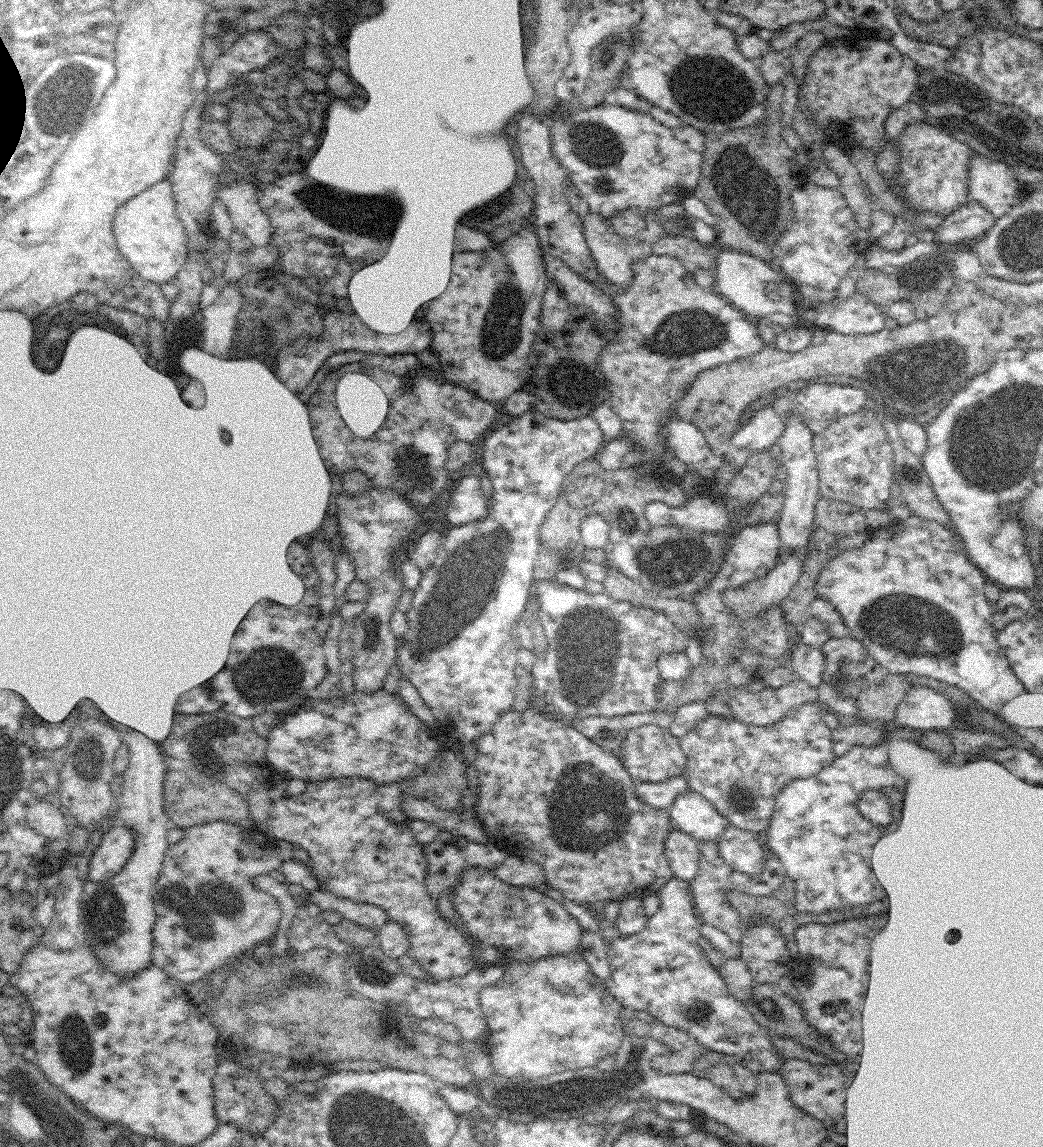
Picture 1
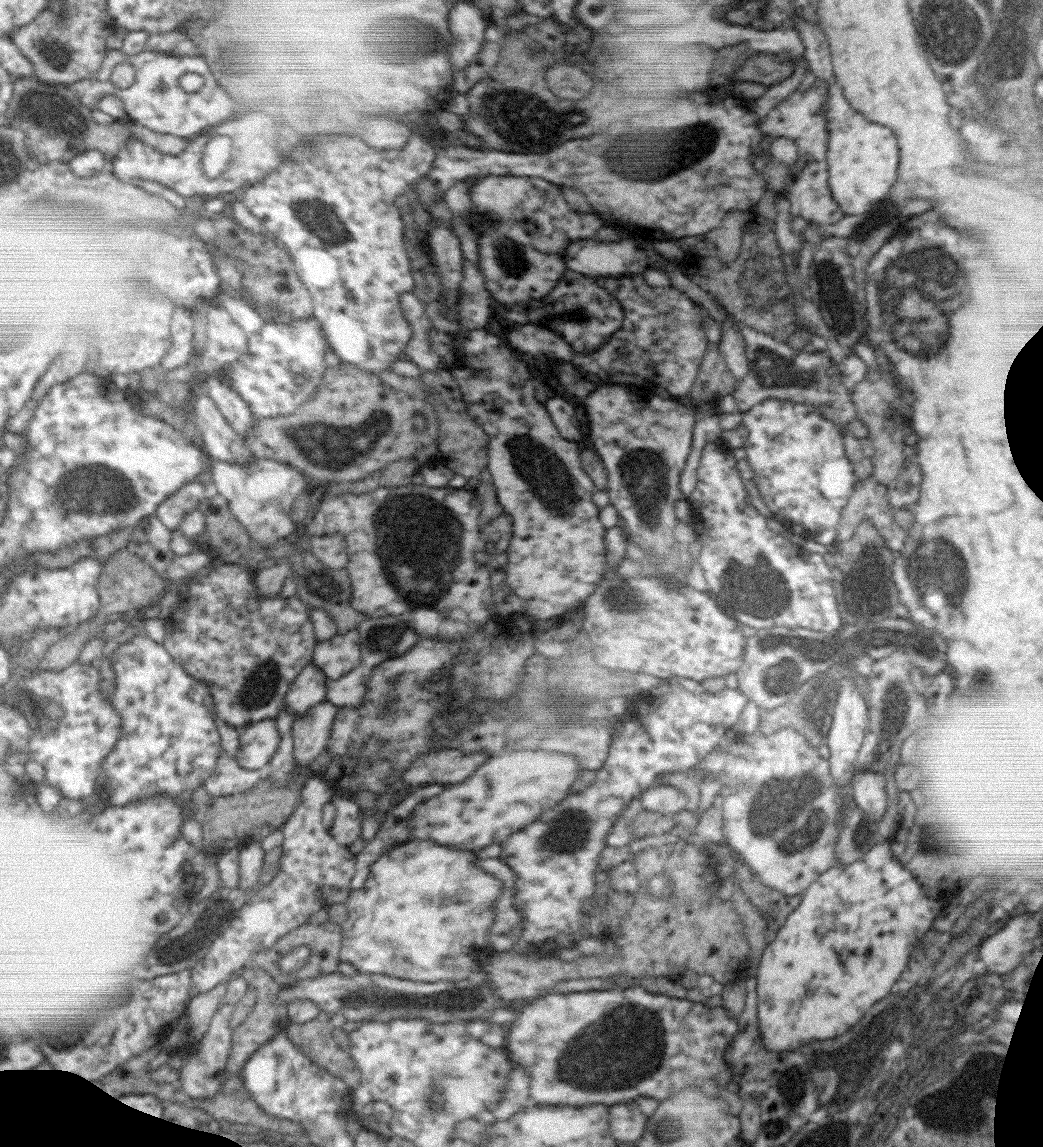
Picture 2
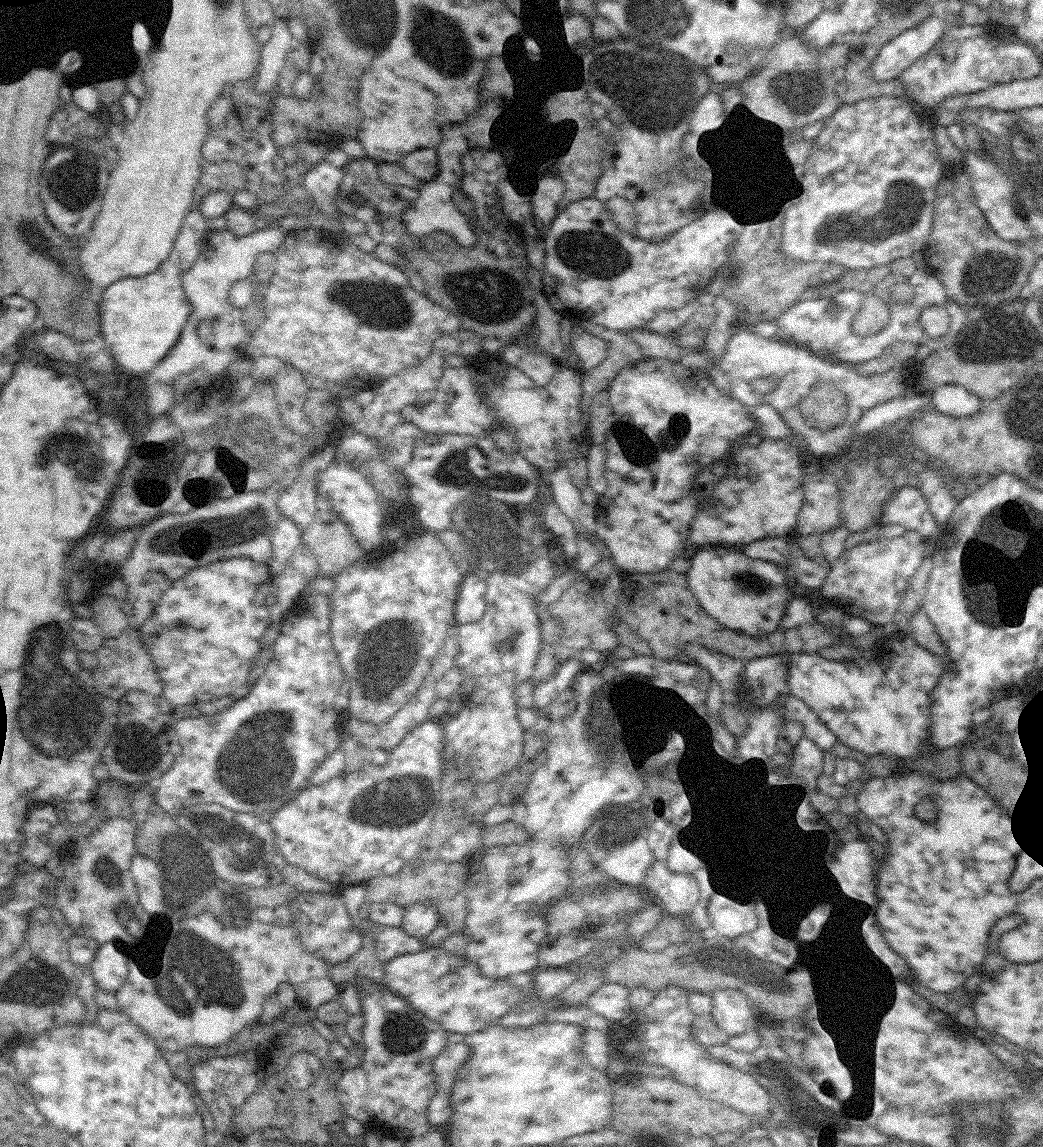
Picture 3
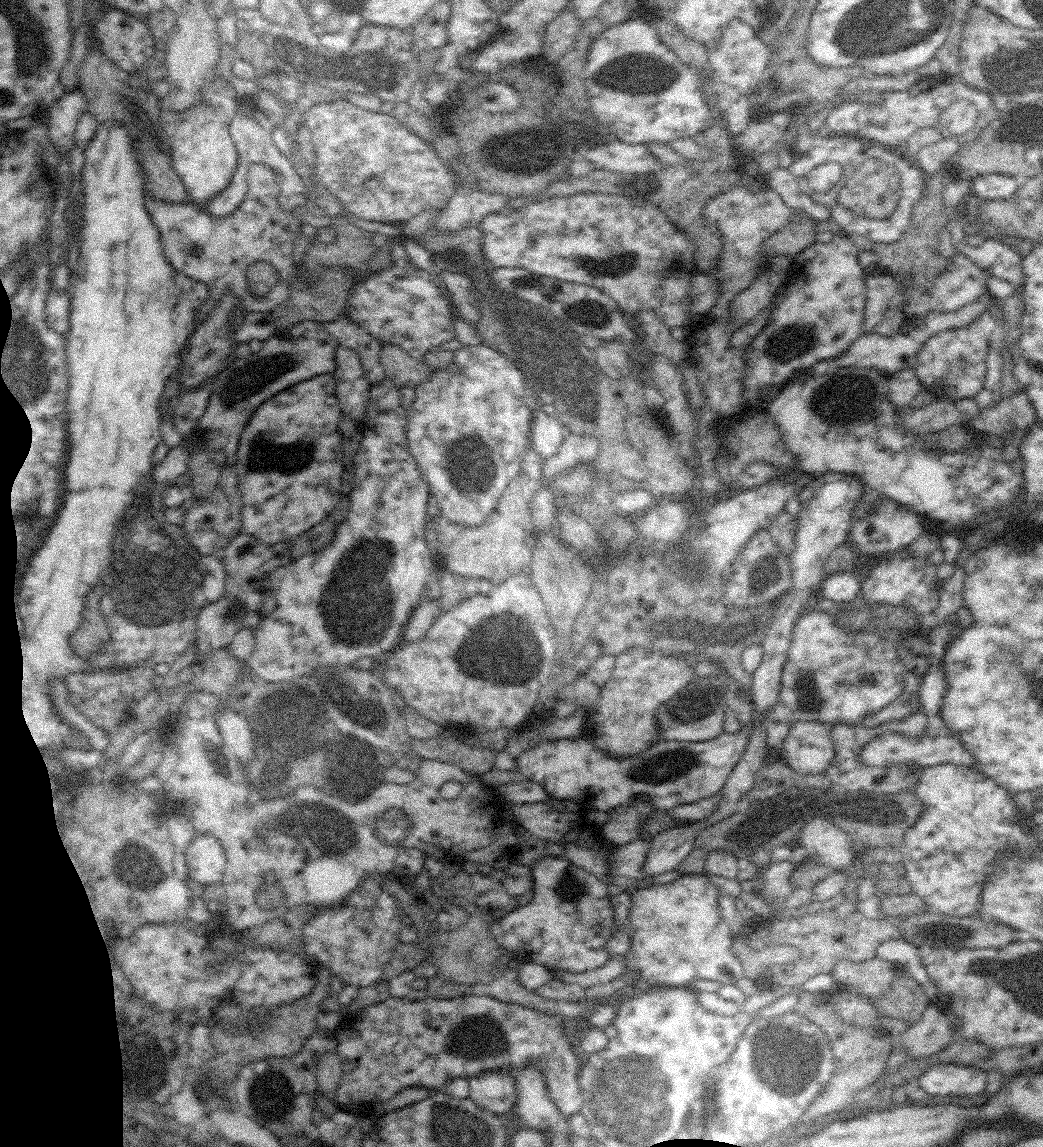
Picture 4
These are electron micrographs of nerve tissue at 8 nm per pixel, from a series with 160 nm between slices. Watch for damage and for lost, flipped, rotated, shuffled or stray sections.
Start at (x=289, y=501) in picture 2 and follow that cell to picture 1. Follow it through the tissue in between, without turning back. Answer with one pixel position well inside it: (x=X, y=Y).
(x=747, y=602)

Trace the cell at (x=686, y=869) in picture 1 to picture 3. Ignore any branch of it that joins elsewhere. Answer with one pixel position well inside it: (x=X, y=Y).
(x=679, y=892)

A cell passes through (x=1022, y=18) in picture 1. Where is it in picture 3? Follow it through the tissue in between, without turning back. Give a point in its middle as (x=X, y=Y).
(x=1019, y=94)

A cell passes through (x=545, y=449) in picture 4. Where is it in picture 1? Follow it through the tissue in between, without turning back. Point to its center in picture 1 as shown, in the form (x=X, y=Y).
(x=465, y=504)

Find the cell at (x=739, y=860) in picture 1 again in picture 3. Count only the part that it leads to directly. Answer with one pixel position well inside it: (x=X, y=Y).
(x=731, y=912)

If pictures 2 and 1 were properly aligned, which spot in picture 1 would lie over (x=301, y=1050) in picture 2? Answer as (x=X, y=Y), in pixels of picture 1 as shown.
(x=658, y=1139)

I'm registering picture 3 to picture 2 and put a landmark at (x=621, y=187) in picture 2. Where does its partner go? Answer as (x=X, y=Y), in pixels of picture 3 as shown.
(x=409, y=342)

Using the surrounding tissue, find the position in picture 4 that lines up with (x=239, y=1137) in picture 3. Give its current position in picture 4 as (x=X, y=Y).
(x=380, y=991)

